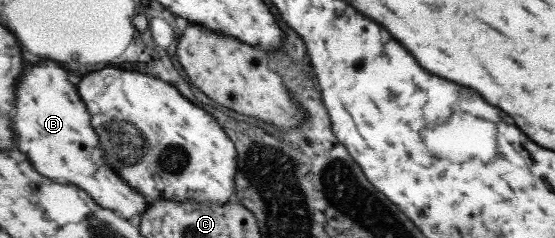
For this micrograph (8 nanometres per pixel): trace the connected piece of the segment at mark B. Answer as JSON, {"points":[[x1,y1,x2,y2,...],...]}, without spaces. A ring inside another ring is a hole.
{"points":[[56,61,28,63,24,77,20,77,20,105,16,105,16,145,28,157,40,173,60,183,76,183,91,198,106,209,114,210,122,217,138,221,148,211,150,201,128,185,107,159,98,132,90,125,90,110,80,97,76,85,68,73,58,67]]}

